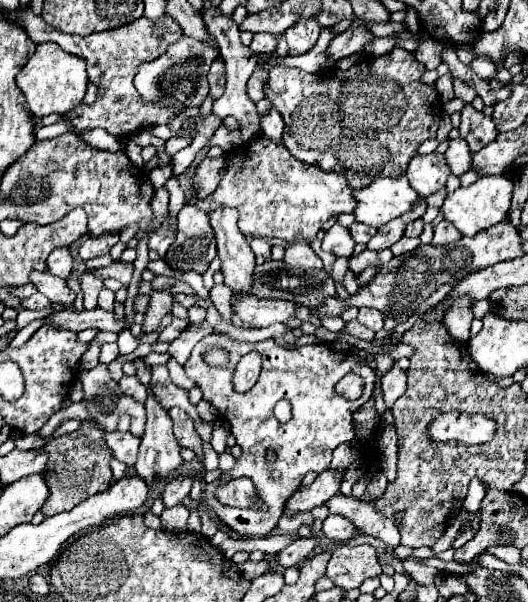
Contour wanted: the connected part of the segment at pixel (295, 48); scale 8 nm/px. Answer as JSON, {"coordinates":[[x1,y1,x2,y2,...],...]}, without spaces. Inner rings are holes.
{"coordinates":[[312,18,304,20,302,22,296,22,294,26,290,26,286,30,286,42,288,42,288,54,290,56,298,56,298,54,306,54,316,42,318,42,318,36,320,36,320,24]]}

